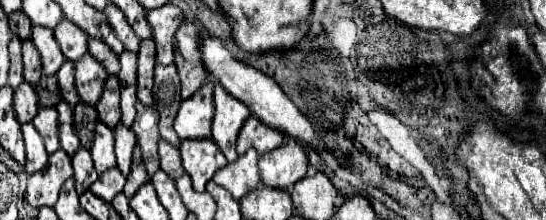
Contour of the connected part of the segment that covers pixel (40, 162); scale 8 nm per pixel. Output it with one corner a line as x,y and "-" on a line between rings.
27,123
21,127
23,137
25,137
25,153
27,153
27,161
25,161
25,171
31,175
35,171
41,171
47,165
47,151
43,147
43,139
41,135
35,131
33,123

